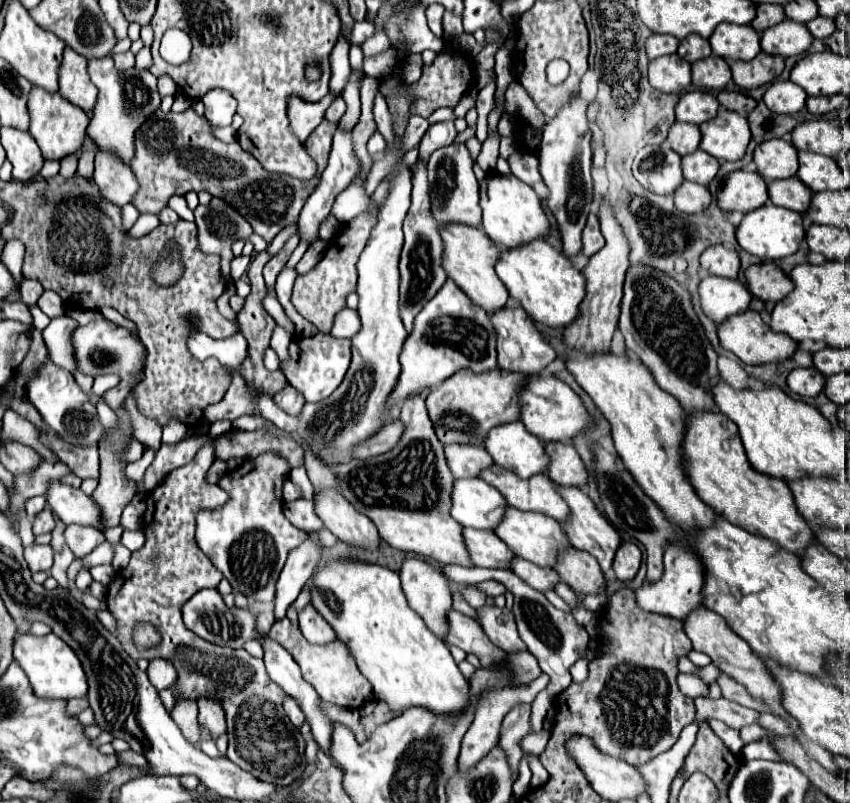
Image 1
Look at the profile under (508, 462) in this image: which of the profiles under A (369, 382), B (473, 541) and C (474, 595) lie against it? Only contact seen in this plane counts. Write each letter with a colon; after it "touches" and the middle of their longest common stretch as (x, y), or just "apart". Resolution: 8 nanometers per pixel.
A: apart
B: apart
C: apart

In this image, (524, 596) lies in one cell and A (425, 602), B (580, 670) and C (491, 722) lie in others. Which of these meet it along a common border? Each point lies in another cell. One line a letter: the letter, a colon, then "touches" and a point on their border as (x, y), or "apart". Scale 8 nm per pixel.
A: touches (445, 574)
B: touches (570, 668)
C: touches (545, 687)

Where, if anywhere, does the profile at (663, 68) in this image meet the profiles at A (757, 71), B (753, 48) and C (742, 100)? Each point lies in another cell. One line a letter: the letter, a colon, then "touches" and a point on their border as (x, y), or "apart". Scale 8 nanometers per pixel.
A: apart
B: apart
C: apart

